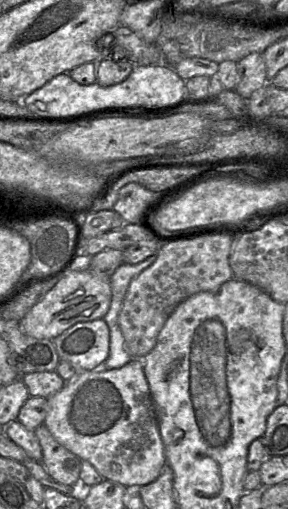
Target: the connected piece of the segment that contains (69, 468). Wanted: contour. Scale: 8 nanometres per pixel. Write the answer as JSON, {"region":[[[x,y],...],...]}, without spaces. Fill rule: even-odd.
{"region":[[[42,424],[35,430],[42,448],[42,463],[57,482],[73,486],[80,478],[82,460],[61,445]]]}

